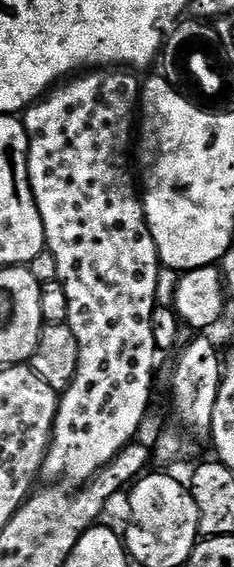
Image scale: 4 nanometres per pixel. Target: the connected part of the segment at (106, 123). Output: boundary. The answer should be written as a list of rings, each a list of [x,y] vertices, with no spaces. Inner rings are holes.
[[[100,69],[95,73],[80,73],[75,77],[69,78],[67,81],[61,82],[59,85],[52,88],[47,95],[42,99],[37,99],[27,111],[23,112],[22,118],[24,120],[24,128],[28,134],[28,172],[30,173],[30,189],[34,193],[34,201],[38,205],[38,213],[42,217],[42,225],[44,226],[44,241],[46,249],[50,253],[54,253],[54,265],[58,265],[58,273],[56,274],[57,280],[62,285],[62,289],[66,289],[66,301],[70,305],[70,313],[68,314],[67,325],[74,333],[74,341],[78,341],[78,369],[76,370],[76,376],[74,381],[70,381],[70,385],[60,395],[60,408],[56,414],[56,420],[54,421],[54,429],[52,430],[52,443],[48,446],[48,452],[44,458],[44,464],[40,469],[40,479],[48,485],[83,485],[92,479],[96,474],[99,473],[103,467],[106,466],[110,461],[114,461],[116,456],[122,448],[127,447],[129,443],[133,442],[137,438],[136,435],[140,431],[140,426],[144,423],[144,418],[148,415],[148,406],[152,403],[152,378],[156,375],[156,358],[158,358],[158,352],[154,345],[154,325],[152,324],[152,318],[154,317],[154,309],[157,307],[156,294],[158,293],[158,273],[162,270],[162,264],[160,262],[160,254],[158,249],[154,245],[154,237],[150,233],[148,228],[148,222],[146,221],[146,213],[144,212],[144,201],[141,192],[138,190],[138,179],[134,174],[134,167],[128,164],[128,150],[133,150],[134,147],[134,116],[138,111],[138,104],[140,102],[140,89],[142,86],[141,80],[135,79],[135,74],[129,73],[124,69]]]

